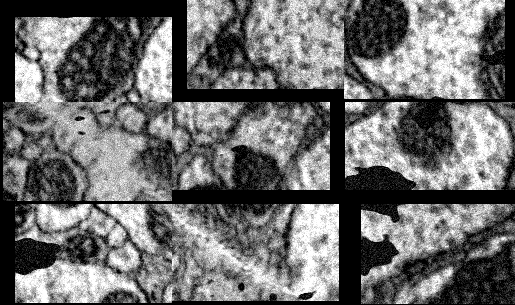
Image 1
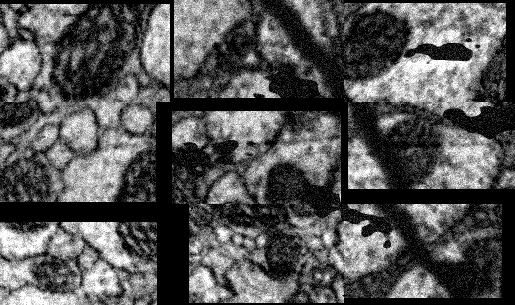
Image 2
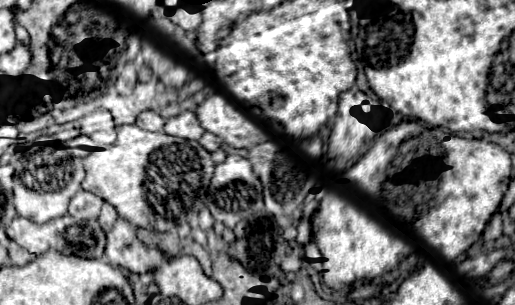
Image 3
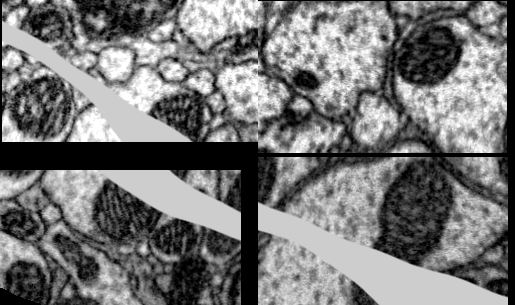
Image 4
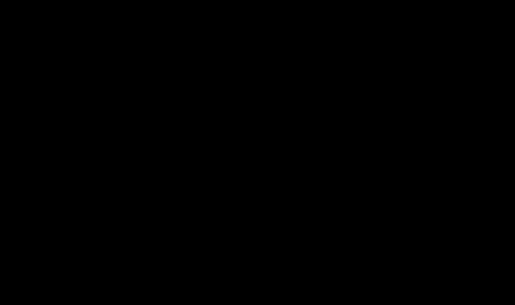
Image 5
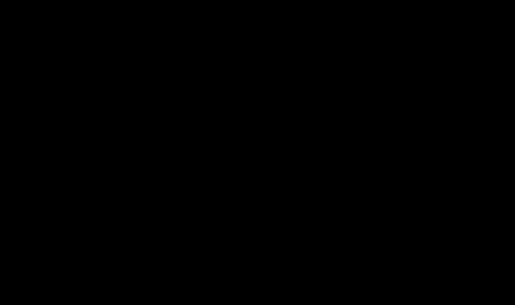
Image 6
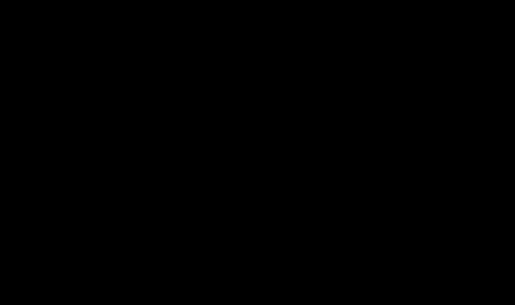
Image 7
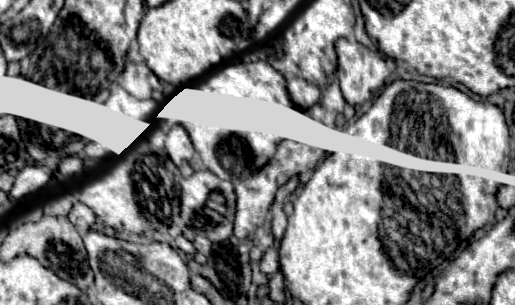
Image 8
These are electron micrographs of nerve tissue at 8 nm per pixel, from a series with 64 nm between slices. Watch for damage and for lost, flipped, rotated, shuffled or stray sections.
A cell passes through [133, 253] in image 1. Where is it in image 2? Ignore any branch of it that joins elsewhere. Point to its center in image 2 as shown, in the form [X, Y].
[102, 278]

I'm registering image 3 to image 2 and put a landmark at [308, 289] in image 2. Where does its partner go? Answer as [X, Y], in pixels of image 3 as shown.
[286, 282]

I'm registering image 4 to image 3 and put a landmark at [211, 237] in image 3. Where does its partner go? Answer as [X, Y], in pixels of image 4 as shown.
[144, 265]

